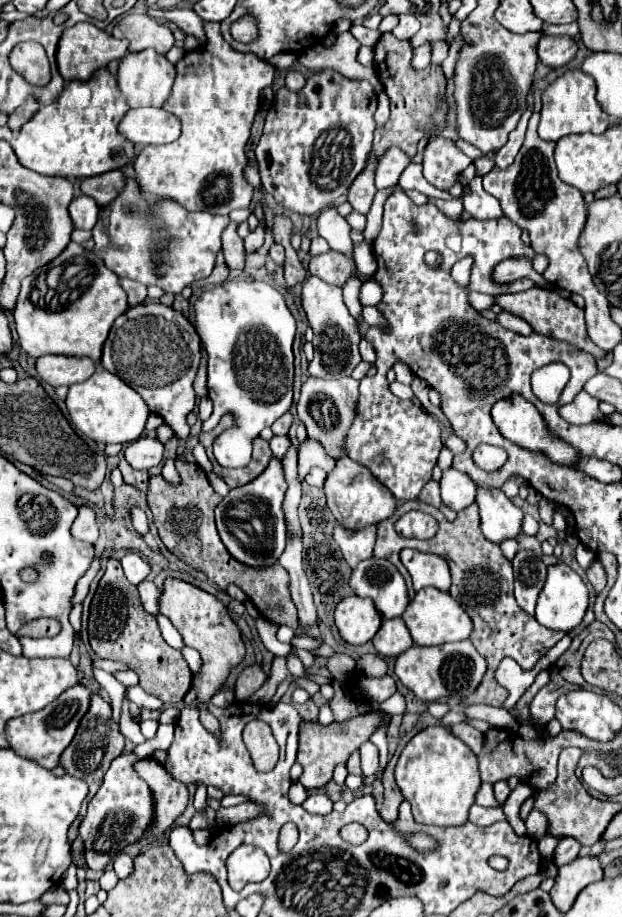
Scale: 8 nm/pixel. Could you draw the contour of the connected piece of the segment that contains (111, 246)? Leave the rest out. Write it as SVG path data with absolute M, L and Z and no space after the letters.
M126 177L124 191L100 209L96 227L92 229L94 253L118 277L134 279L144 285L158 285L166 293L182 293L184 287L198 279L206 279L216 263L222 247L220 235L230 219L204 211L188 211L180 203L160 199L156 205L146 203L134 177Z

